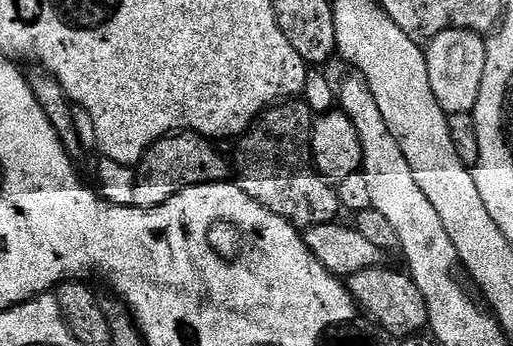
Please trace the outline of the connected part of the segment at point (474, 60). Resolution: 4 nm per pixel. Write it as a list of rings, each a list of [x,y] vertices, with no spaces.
[[[445,30],[440,36],[430,39],[425,47],[428,64],[428,84],[432,84],[432,96],[436,96],[436,104],[447,116],[456,113],[473,114],[476,100],[480,96],[480,80],[484,80],[484,64],[486,63],[487,39],[471,30]]]

